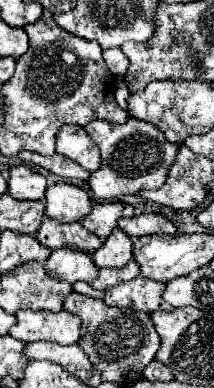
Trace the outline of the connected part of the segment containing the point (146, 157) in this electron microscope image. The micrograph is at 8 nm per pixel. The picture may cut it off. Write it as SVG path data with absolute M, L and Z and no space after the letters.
M127 118L125 124L107 124L103 120L93 120L85 126L85 132L101 150L101 168L89 176L89 186L93 194L101 200L113 200L125 194L137 194L139 190L161 188L167 172L177 156L177 146L169 144L165 136L149 122Z

